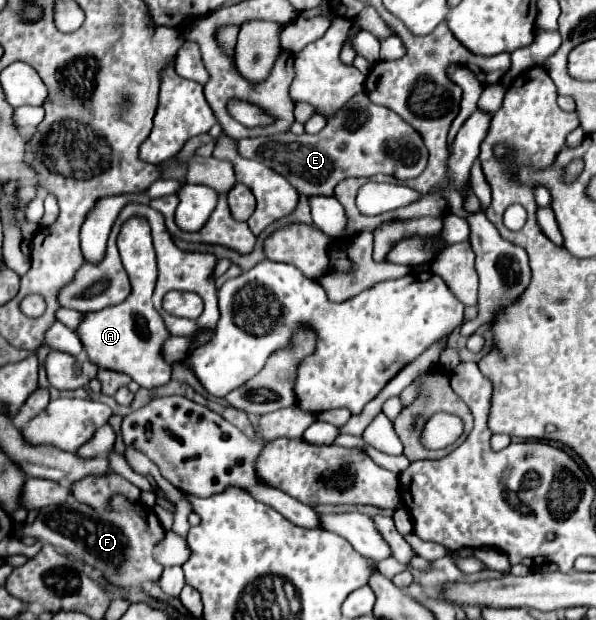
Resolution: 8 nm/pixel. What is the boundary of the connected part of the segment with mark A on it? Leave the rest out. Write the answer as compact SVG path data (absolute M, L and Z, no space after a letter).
M129 219L117 237L117 247L125 271L129 273L131 293L125 301L105 307L101 311L83 313L75 333L79 335L89 359L103 369L113 369L131 375L145 389L161 387L171 379L171 365L165 363L159 355L161 343L169 337L161 315L153 309L151 295L157 281L157 263L151 243L149 225L143 219Z

